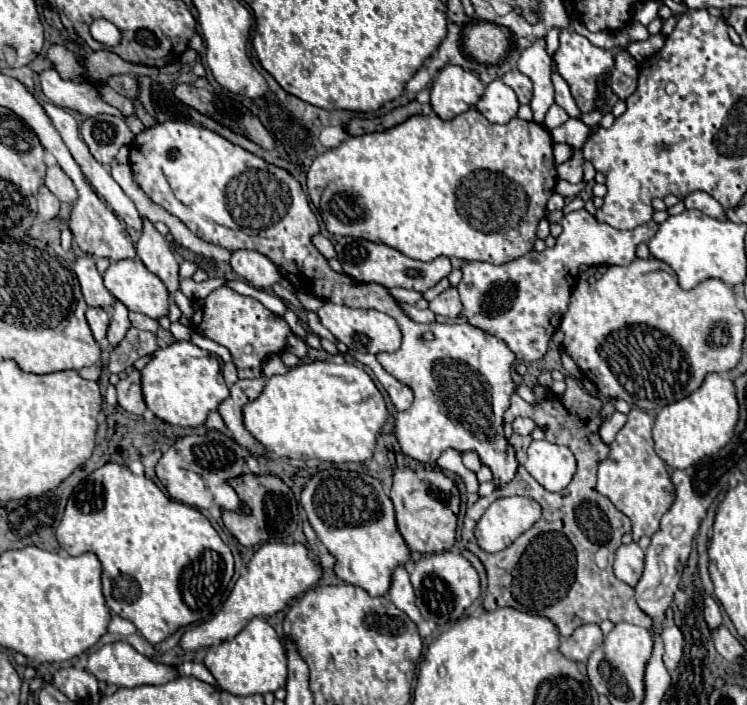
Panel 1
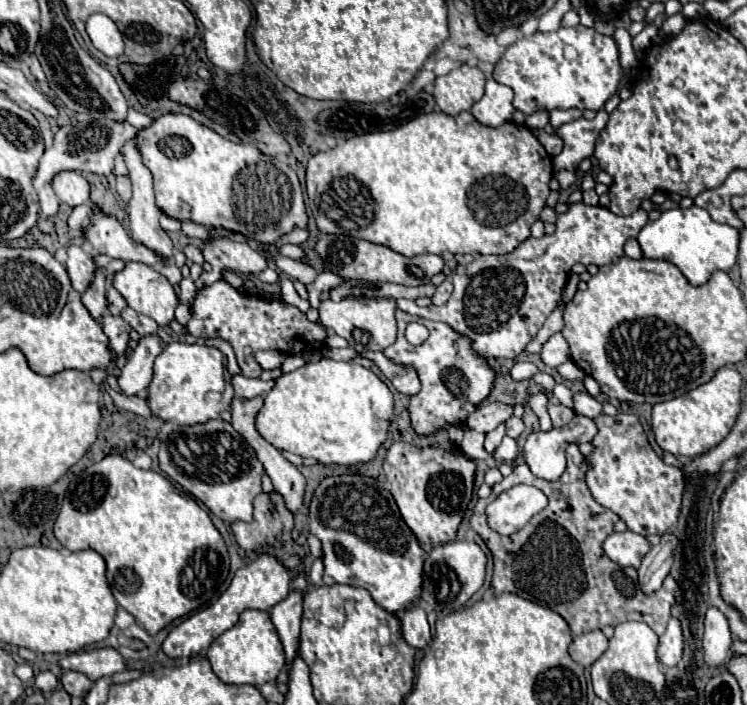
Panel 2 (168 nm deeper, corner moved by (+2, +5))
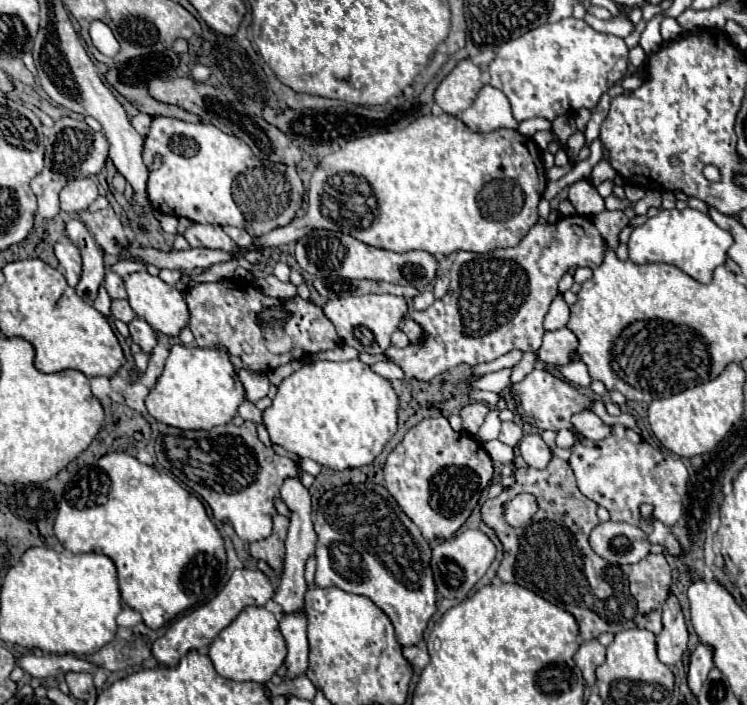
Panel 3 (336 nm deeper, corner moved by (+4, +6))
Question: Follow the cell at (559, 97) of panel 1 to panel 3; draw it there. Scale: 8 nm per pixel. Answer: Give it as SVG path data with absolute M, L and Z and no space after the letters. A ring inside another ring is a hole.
M559 116L559 118L555 118L555 122L553 122L553 132L557 134L557 138L559 138L559 142L561 142L561 148L567 150L565 144L567 144L569 136L575 132L575 124L573 124L573 120L567 118L567 116Z

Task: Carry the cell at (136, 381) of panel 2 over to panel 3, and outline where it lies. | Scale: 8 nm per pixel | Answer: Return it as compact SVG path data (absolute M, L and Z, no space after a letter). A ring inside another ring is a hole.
M141 318L131 320L127 326L129 326L129 332L131 332L133 342L137 342L143 352L153 352L155 344L157 344L157 338L155 338L153 328L145 320L141 320Z

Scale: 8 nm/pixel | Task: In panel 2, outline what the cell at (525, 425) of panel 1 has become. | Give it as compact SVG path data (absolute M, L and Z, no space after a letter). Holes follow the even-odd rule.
M511 417L511 419L505 423L505 427L507 427L507 435L513 437L513 439L517 439L517 437L523 433L523 429L525 429L523 419L519 419L519 417Z

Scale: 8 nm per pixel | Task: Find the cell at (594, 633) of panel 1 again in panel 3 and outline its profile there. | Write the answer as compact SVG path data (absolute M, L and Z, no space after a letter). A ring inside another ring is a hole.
M597 640L583 642L575 654L575 664L581 668L585 684L593 688L595 684L595 668L605 662L605 646L601 646Z

